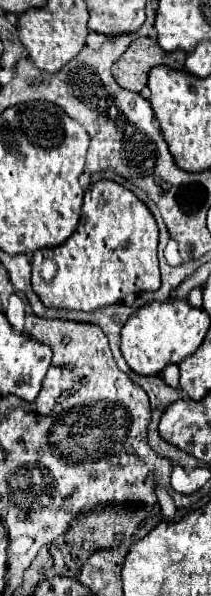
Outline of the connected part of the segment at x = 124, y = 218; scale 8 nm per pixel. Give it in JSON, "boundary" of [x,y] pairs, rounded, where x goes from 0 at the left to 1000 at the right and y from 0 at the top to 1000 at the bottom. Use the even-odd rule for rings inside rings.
{"boundary":[[[469,304],[403,320],[384,367],[355,391],[289,411],[242,418],[185,418],[156,428],[156,488],[213,515],[261,518],[355,518],[355,522],[460,522],[526,508],[573,508],[611,492],[744,488],[754,485],[754,438],[744,438],[744,374],[678,337],[659,337],[611,317],[555,310],[545,304]],[[213,438],[270,445],[270,458],[213,471],[194,465],[194,445]]]}

